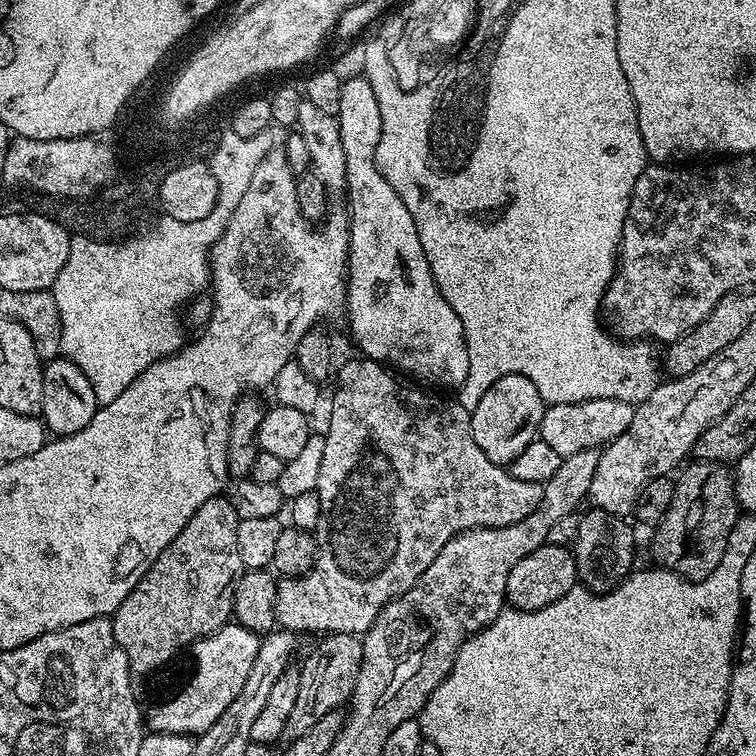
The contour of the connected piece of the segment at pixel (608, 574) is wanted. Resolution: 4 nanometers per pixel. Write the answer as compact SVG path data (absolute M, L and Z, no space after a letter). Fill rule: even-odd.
M589 507L578 522L578 534L570 545L576 563L576 575L583 587L593 592L610 592L623 585L626 577L633 571L632 551L636 540L632 537L633 525L623 516L615 516L601 508Z

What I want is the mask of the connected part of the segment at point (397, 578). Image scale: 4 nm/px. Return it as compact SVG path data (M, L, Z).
M359 359L348 360L341 368L339 365L334 376L336 393L332 396L332 413L328 416L328 433L322 436L324 446L322 466L318 470L318 482L314 489L320 499L320 517L318 526L314 529L316 564L304 576L284 578L276 585L276 623L281 629L293 634L345 632L354 636L368 632L380 611L389 602L397 600L403 592L409 592L420 581L422 574L430 566L430 562L434 562L434 558L438 558L442 546L446 546L446 542L450 542L450 538L471 528L497 528L498 526L510 526L514 522L522 522L522 518L534 514L534 510L538 510L538 502L542 502L543 484L522 482L522 478L514 478L507 467L490 462L490 458L486 458L486 454L482 454L478 442L474 442L472 414L464 409L459 399L443 400L440 397L443 395L433 394L431 391L421 390L416 386L407 388L406 385L399 384L395 380L397 377L385 365L379 364L376 360Z

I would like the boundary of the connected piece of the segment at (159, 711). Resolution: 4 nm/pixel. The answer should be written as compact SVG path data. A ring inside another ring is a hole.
M235 622L223 624L214 634L204 636L191 645L190 652L196 655L196 673L184 684L184 689L177 696L169 698L157 708L147 709L146 724L153 732L182 734L199 738L203 736L218 718L222 710L238 698L250 670L254 667L254 658L258 658L261 637L255 632L246 630Z

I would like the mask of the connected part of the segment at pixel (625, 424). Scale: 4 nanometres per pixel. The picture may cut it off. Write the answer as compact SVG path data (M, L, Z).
M614 398L549 404L545 407L538 436L546 442L546 446L558 450L558 454L563 457L578 454L578 450L603 449L611 440L621 436L630 426L630 422L634 422L635 413L633 405L618 402Z

